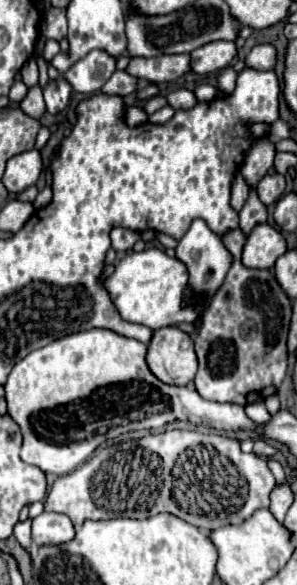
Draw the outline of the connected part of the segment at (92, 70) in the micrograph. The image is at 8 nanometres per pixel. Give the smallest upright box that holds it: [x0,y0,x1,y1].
[64,49,116,93]

